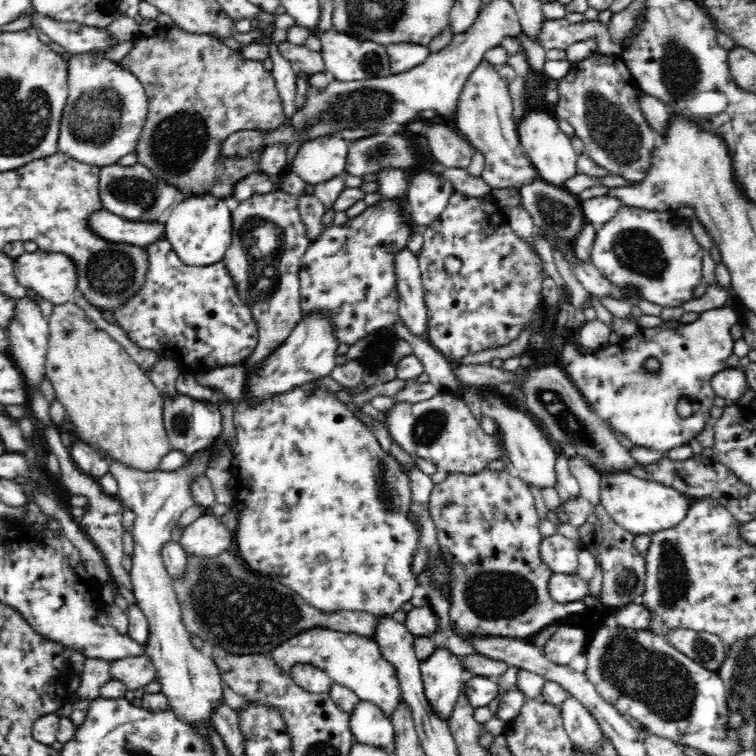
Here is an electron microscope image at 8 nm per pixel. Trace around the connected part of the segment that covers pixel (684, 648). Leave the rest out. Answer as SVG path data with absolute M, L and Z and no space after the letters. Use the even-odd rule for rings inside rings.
M670 630L668 642L708 671L718 673L726 660L724 643L713 634L693 630Z

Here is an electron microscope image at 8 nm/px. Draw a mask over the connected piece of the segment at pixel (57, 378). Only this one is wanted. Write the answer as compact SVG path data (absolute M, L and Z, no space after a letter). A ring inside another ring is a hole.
M73 302L55 306L50 318L46 376L55 389L57 400L64 405L72 433L78 440L109 458L108 462L112 460L112 463L142 472L160 469L162 458L173 450L163 422L164 399L160 391L124 348L108 333L98 329L84 310Z

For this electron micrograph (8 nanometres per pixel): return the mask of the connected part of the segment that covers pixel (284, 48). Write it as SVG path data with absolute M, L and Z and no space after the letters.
M287 40L278 44L277 48L279 48L279 52L282 53L286 60L290 61L292 64L292 69L294 69L296 73L306 74L309 78L318 74L324 74L328 75L330 81L333 80L330 74L327 73L325 63L323 62L323 57L321 56L321 51L310 50L305 45L296 46Z

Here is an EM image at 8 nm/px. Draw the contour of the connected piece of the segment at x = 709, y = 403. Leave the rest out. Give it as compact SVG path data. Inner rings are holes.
M724 306L720 308L705 310L704 312L699 313L699 317L695 321L689 323L682 323L680 320L677 320L674 322L665 321L662 325L657 326L656 328L644 328L641 326L635 335L624 338L620 342L614 343L613 345L596 349L593 352L582 353L578 344L567 341L560 348L560 352L558 352L558 366L561 367L561 369L567 374L567 377L572 381L572 384L582 393L585 402L590 405L591 408L603 420L606 420L608 423L610 423L615 431L618 431L623 436L627 437L637 447L645 447L661 452L671 451L675 448L690 445L690 442L695 440L696 437L698 437L705 429L707 423L712 421L711 409L713 408L717 397L716 393L714 393L714 389L712 388L712 378L714 378L714 374L718 374L719 372L722 372L722 370L728 368L726 366L726 362L728 362L728 358L734 354L733 350L735 342L734 337L732 337L732 333L730 333L730 330L732 330L732 326L740 324L740 320L741 313L739 311L735 311L733 308ZM650 358L657 360L657 369L646 370L646 362L648 362ZM682 395L688 395L694 400L695 412L693 416L688 419L680 418L676 412L677 401Z

